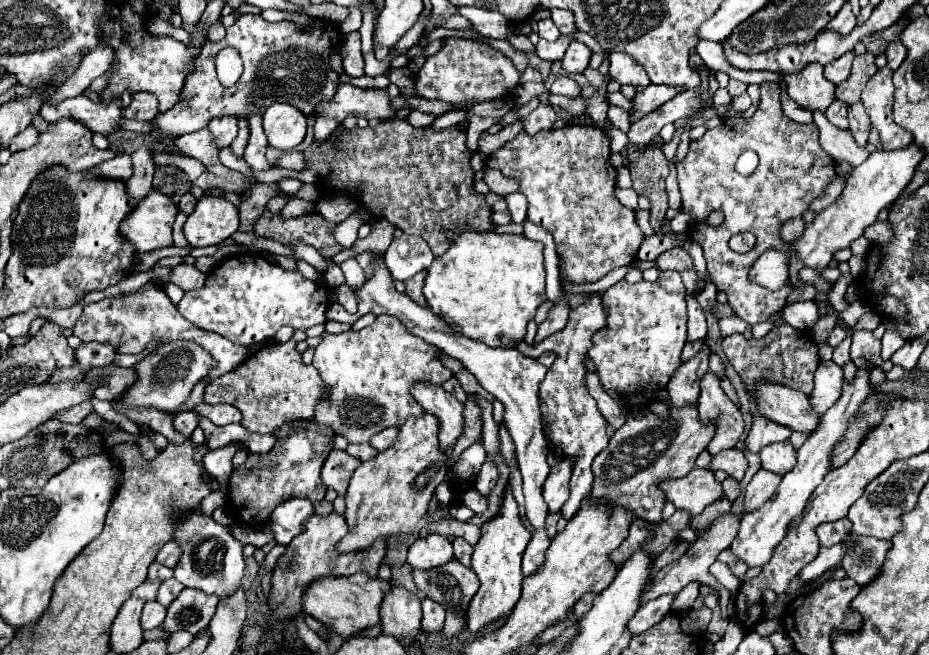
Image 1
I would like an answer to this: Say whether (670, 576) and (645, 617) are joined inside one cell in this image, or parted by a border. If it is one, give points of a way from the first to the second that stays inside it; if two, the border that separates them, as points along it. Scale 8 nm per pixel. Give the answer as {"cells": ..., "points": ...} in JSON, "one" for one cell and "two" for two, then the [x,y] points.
{"cells":"two","points":[[640,606],[643,606],[645,603],[648,603],[653,599],[657,599],[657,597],[661,597],[661,595],[673,594],[674,596]]}

